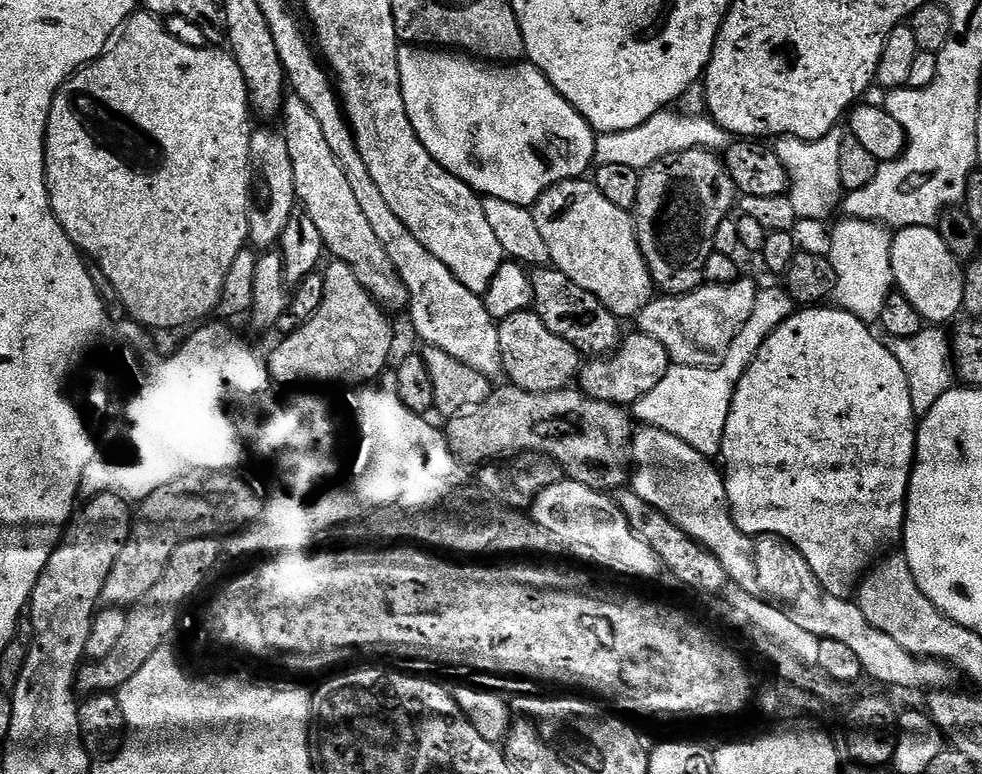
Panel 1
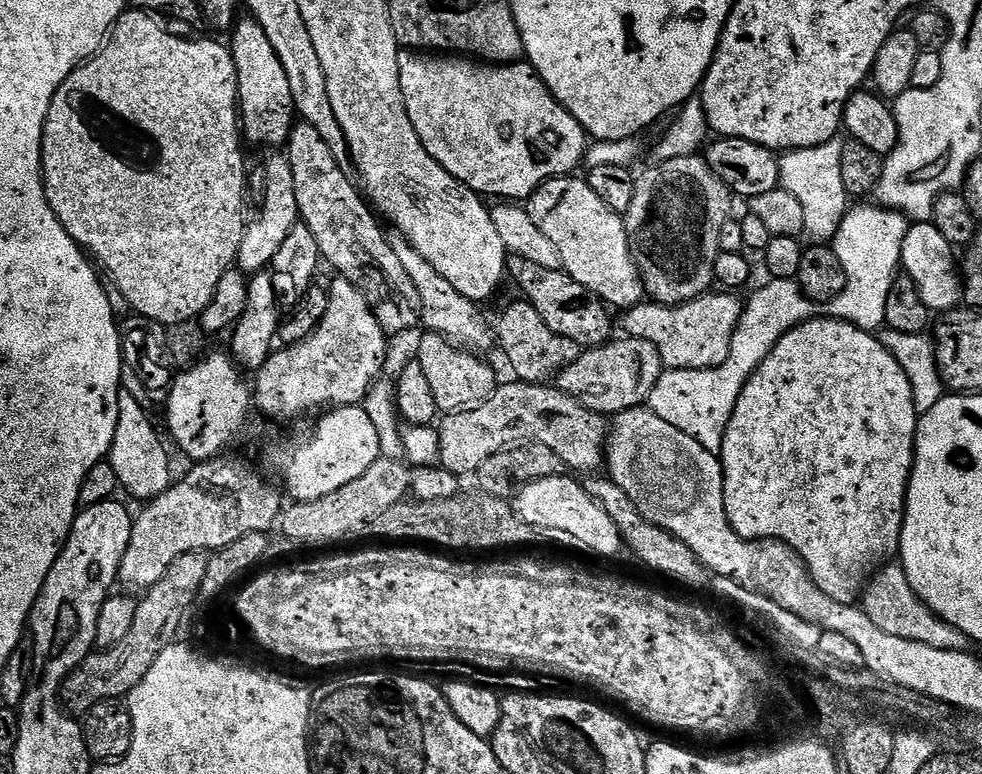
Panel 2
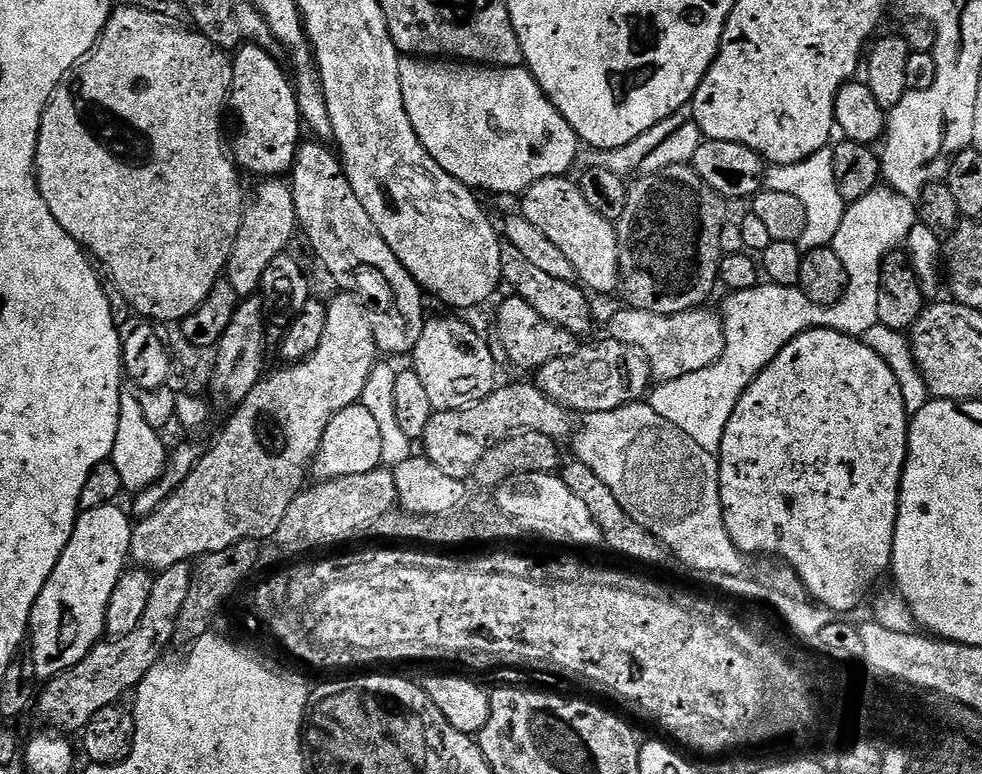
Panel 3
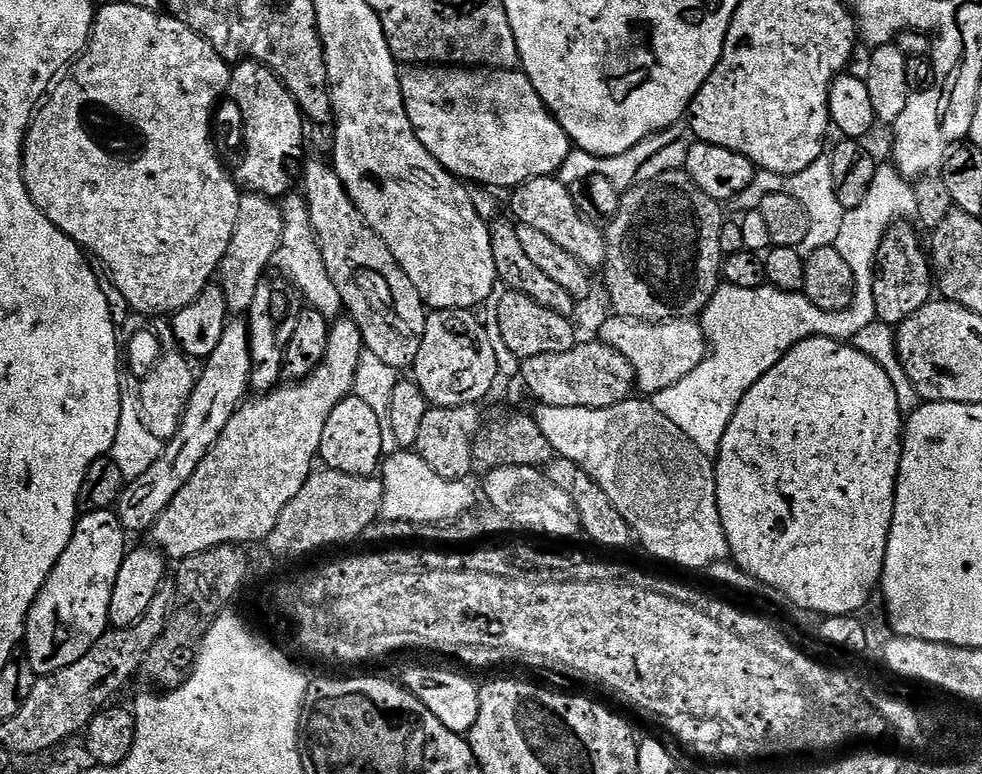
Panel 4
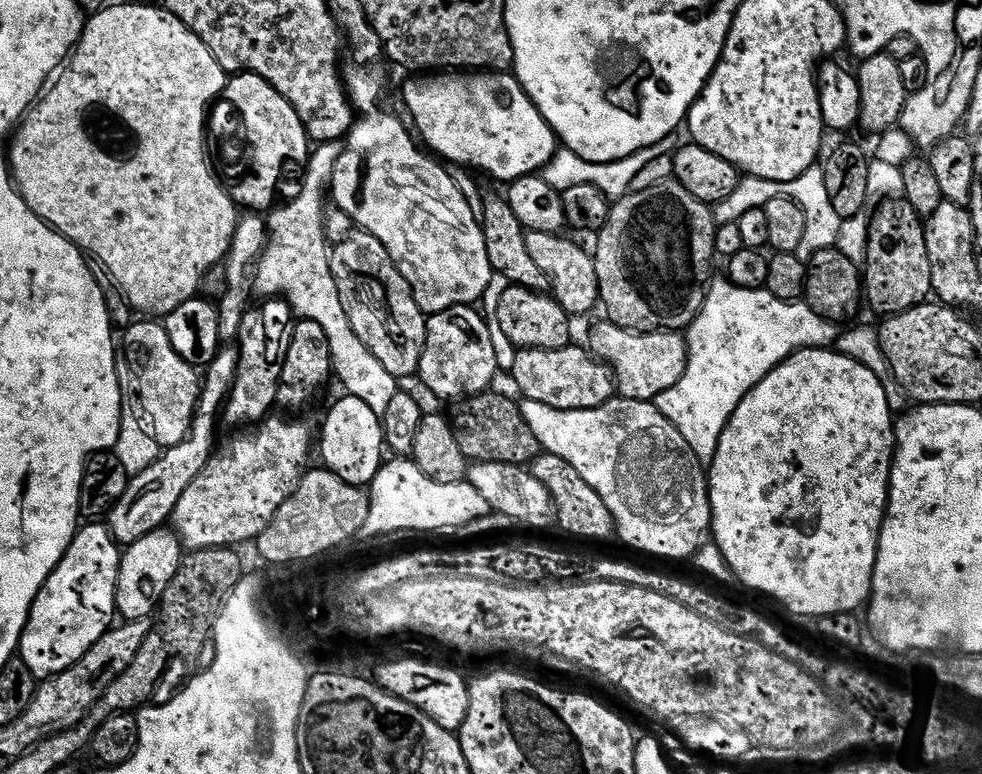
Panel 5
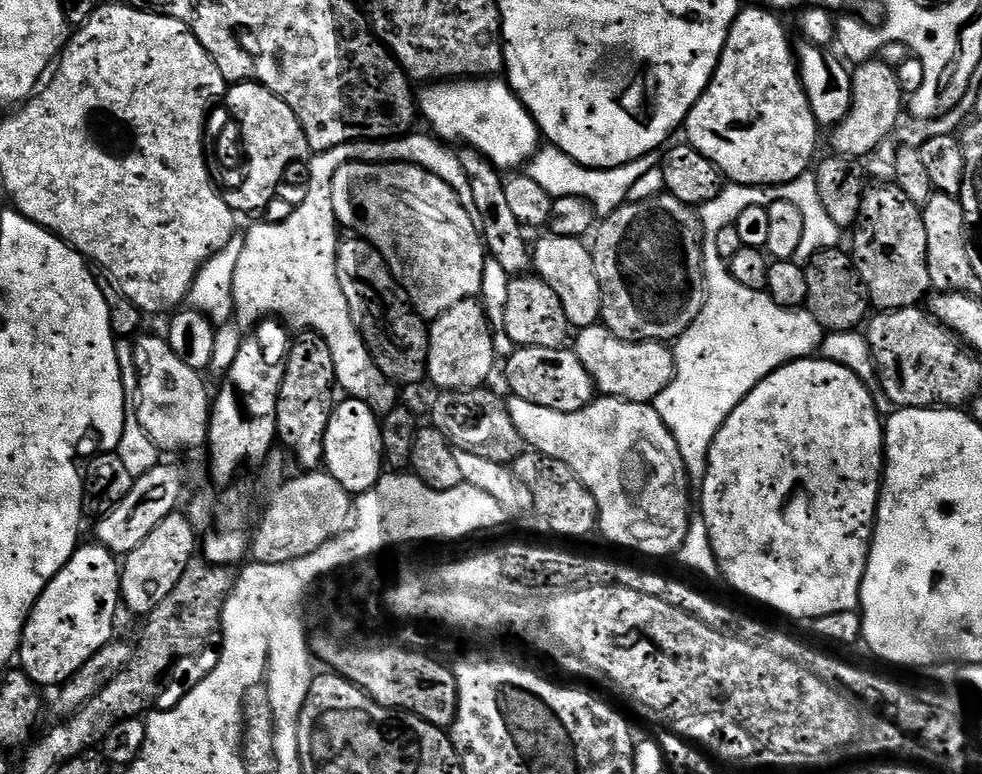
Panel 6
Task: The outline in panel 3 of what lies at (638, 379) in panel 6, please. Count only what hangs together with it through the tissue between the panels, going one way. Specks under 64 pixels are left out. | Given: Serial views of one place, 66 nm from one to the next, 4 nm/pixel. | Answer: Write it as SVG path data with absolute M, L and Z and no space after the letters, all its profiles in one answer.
M627 306L608 320L607 335L631 348L637 348L648 359L648 366L657 381L686 378L694 370L706 370L720 360L724 352L724 325L721 317L711 312L711 307L691 308L682 314L650 314L650 310L638 310Z

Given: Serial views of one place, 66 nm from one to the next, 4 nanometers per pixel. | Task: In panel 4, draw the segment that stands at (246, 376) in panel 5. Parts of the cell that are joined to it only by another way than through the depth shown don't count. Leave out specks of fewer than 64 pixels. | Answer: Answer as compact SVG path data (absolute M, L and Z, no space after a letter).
M275 283L265 288L258 286L257 296L254 298L253 305L250 306L246 315L248 321L248 337L250 338L250 362L252 363L252 369L250 370L250 388L256 394L271 392L273 388L281 383L282 377L284 376L284 351L288 349L288 343L294 334L294 326L296 325L298 316L295 311L293 313L288 312L292 308L293 289L288 286L283 287L279 288Z

